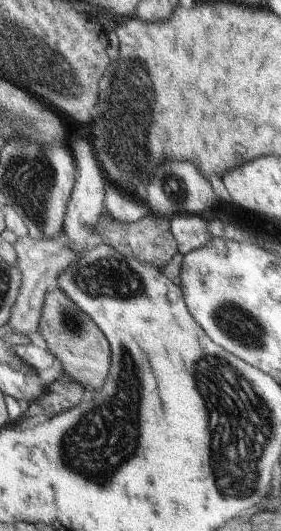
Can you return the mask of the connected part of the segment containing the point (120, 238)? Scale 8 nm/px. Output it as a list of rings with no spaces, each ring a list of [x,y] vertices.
[[[104,210],[100,215],[99,230],[96,230],[95,239],[98,242],[107,243],[114,247],[123,256],[144,261],[150,265],[155,265],[159,269],[171,262],[171,259],[178,252],[178,246],[174,239],[169,217],[157,216],[149,211],[147,215],[137,222],[128,224],[117,224],[104,216]]]

